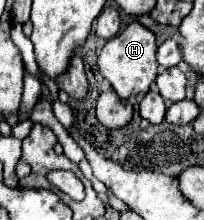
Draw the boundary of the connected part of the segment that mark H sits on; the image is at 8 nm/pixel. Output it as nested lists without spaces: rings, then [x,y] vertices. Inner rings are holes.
[[[132,21],[124,31],[118,33],[118,37],[110,39],[100,55],[98,55],[98,67],[104,79],[110,81],[112,89],[122,97],[130,99],[138,93],[148,93],[150,85],[154,83],[158,75],[158,61],[156,61],[156,37],[150,29],[140,25],[138,21]]]

